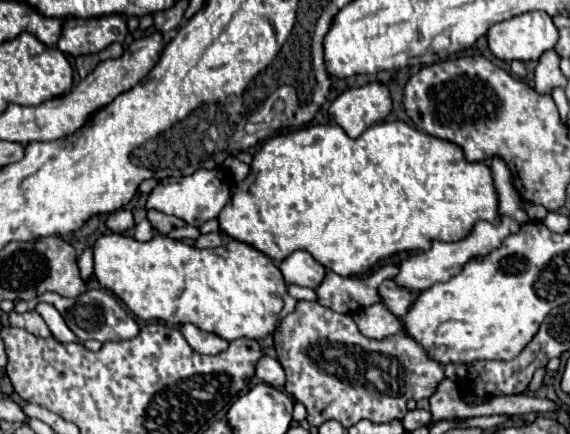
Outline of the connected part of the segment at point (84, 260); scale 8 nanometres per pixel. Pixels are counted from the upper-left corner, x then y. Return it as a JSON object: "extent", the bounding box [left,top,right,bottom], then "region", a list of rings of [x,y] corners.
{"extent":[78,247,94,279],"region":[[[86,247],[84,253],[78,259],[78,267],[80,267],[80,275],[82,279],[88,279],[92,275],[94,269],[94,259],[92,259],[92,247]]]}

